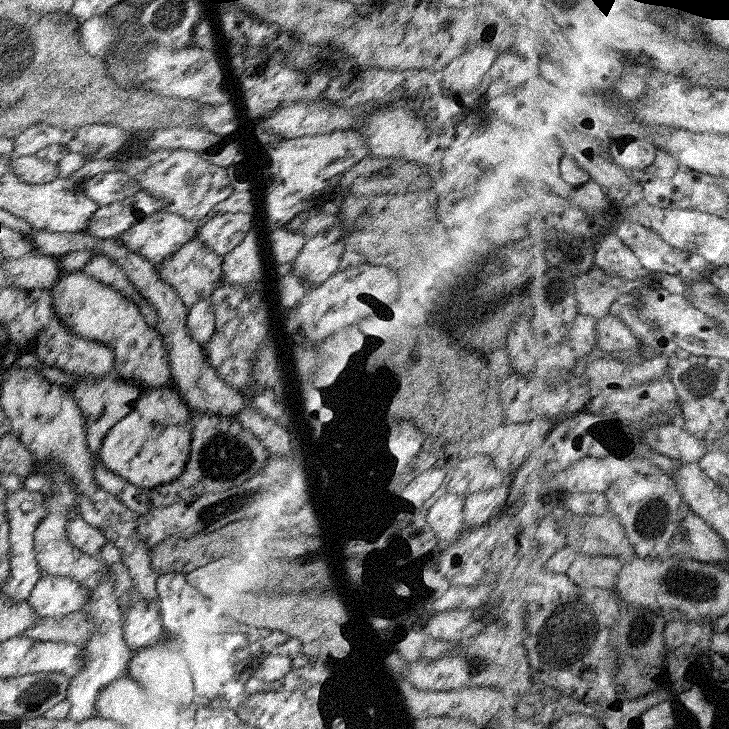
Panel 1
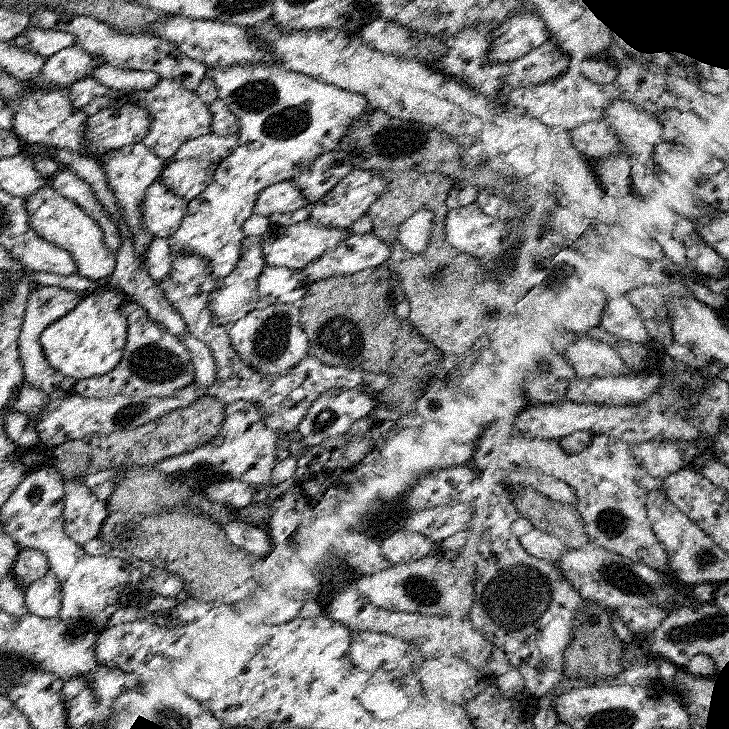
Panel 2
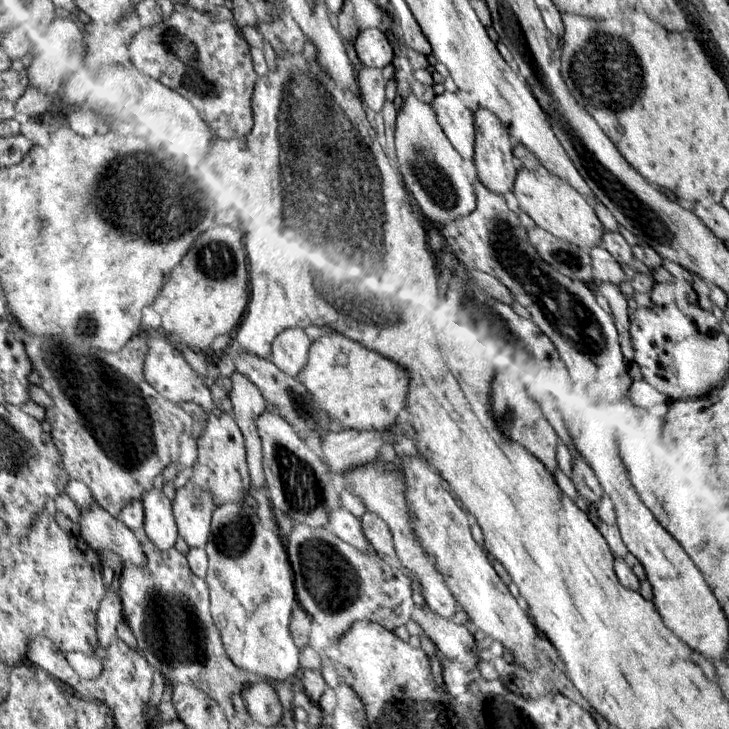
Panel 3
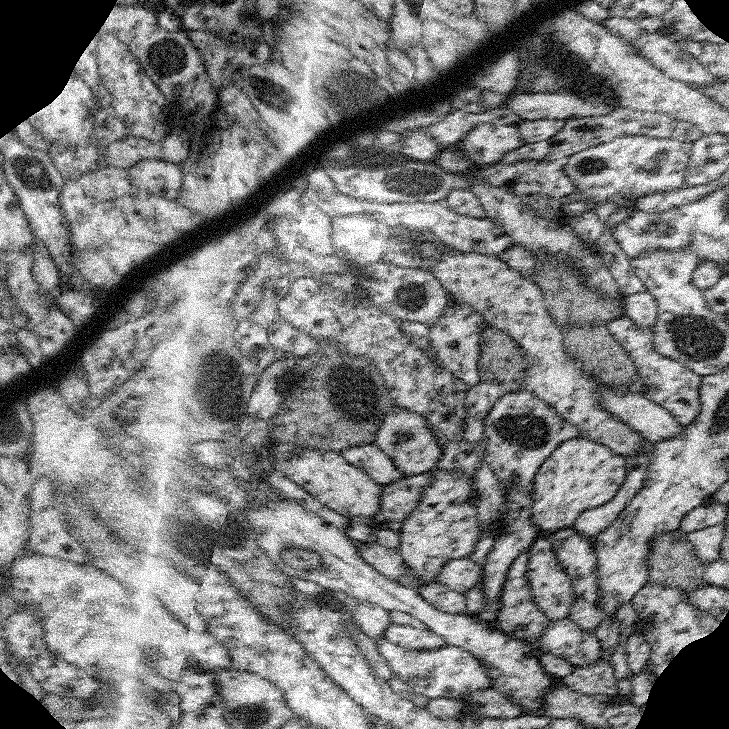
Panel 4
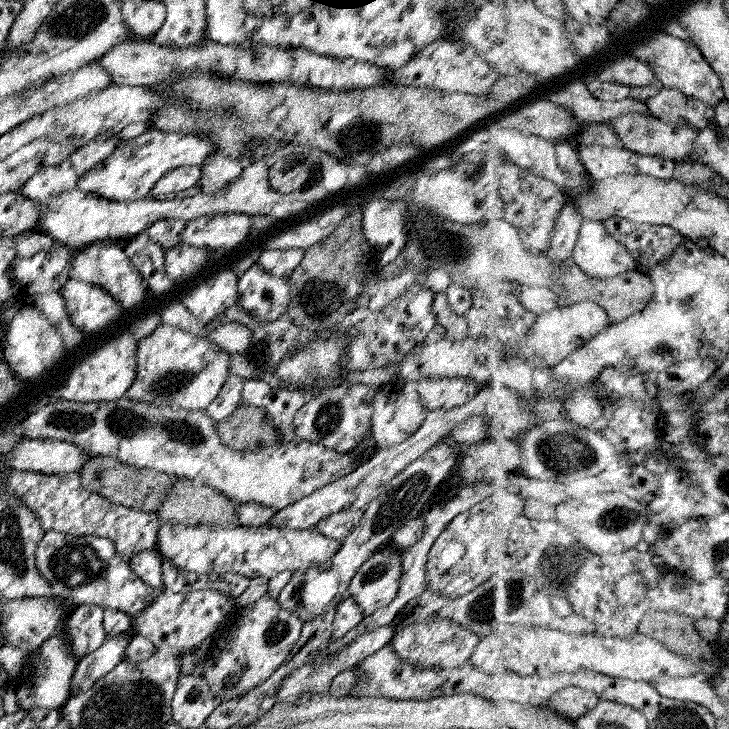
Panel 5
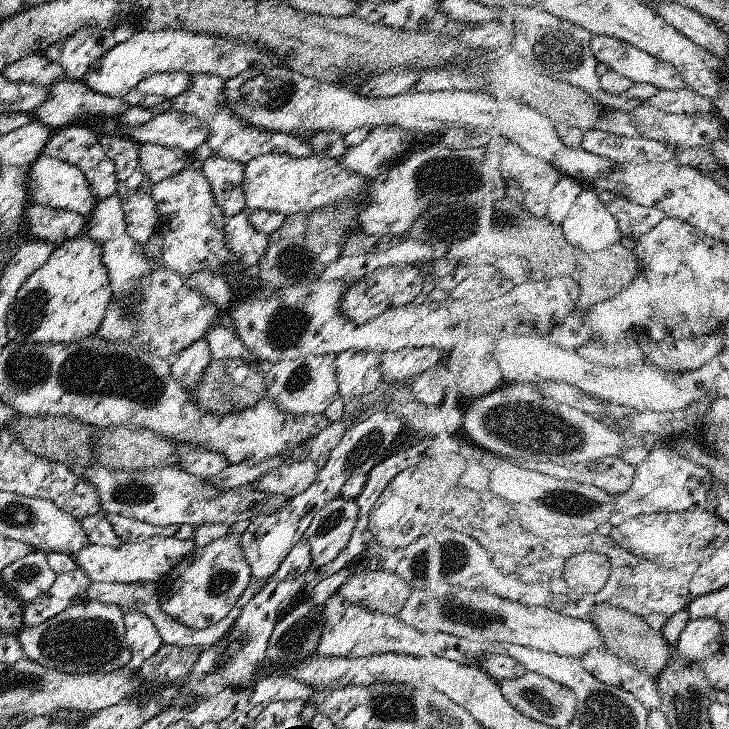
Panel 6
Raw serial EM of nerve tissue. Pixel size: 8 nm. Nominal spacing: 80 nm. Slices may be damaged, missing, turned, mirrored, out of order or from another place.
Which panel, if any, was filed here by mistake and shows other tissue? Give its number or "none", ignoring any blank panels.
3

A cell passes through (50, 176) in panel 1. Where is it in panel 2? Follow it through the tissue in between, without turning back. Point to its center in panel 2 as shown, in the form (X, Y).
(20, 65)

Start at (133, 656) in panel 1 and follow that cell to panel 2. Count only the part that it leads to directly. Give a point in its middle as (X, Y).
(30, 565)

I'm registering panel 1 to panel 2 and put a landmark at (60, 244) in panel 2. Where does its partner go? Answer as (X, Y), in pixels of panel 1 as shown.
(104, 336)

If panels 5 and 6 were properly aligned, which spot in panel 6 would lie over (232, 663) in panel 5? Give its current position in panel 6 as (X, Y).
(179, 606)

